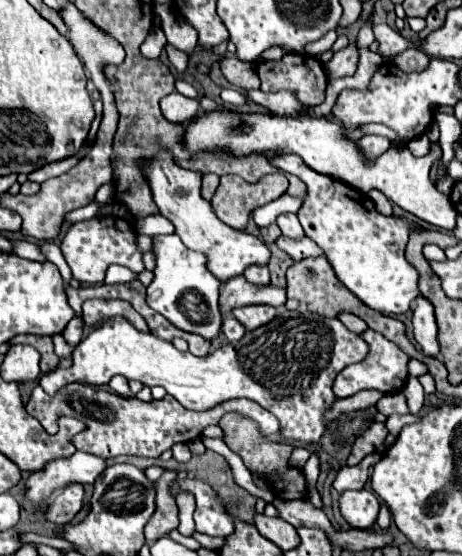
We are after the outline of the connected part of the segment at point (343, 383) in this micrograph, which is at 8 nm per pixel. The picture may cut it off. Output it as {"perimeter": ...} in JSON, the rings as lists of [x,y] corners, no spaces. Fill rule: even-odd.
{"perimeter":[[[368,328],[361,337],[369,345],[369,356],[365,360],[361,360],[359,364],[351,364],[347,366],[343,372],[337,374],[335,378],[335,386],[333,392],[337,398],[347,398],[363,388],[377,388],[383,392],[397,392],[403,388],[405,380],[407,380],[407,362],[409,356],[405,354],[395,344],[388,341],[383,335]]]}

